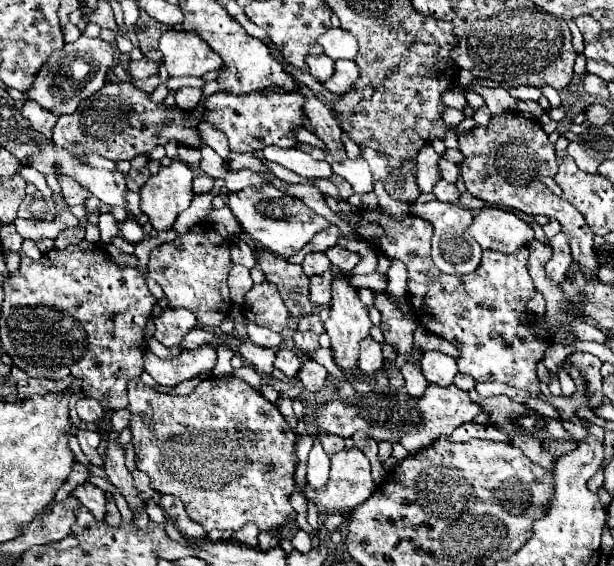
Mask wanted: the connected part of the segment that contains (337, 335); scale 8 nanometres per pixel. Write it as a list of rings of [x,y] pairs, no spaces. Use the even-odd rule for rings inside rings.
[[[334,270],[336,274],[340,274],[340,278],[336,278],[332,282],[332,302],[330,302],[330,318],[326,322],[326,334],[332,340],[332,350],[334,350],[334,362],[346,370],[356,366],[356,358],[360,352],[360,340],[364,340],[370,334],[372,322],[368,318],[368,308],[360,302],[358,298],[358,288],[350,286],[348,276],[340,270]]]

